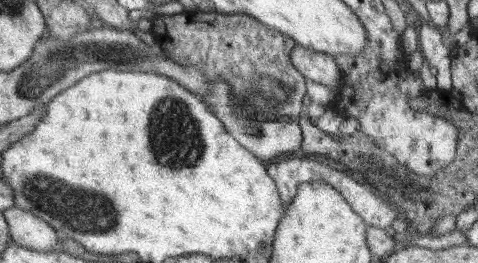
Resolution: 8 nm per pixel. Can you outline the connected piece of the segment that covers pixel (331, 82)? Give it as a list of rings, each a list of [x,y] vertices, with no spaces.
[[[296,45],[292,50],[294,66],[313,82],[324,83],[328,87],[338,86],[342,79],[339,65],[334,57],[324,52],[315,52],[301,45]]]

